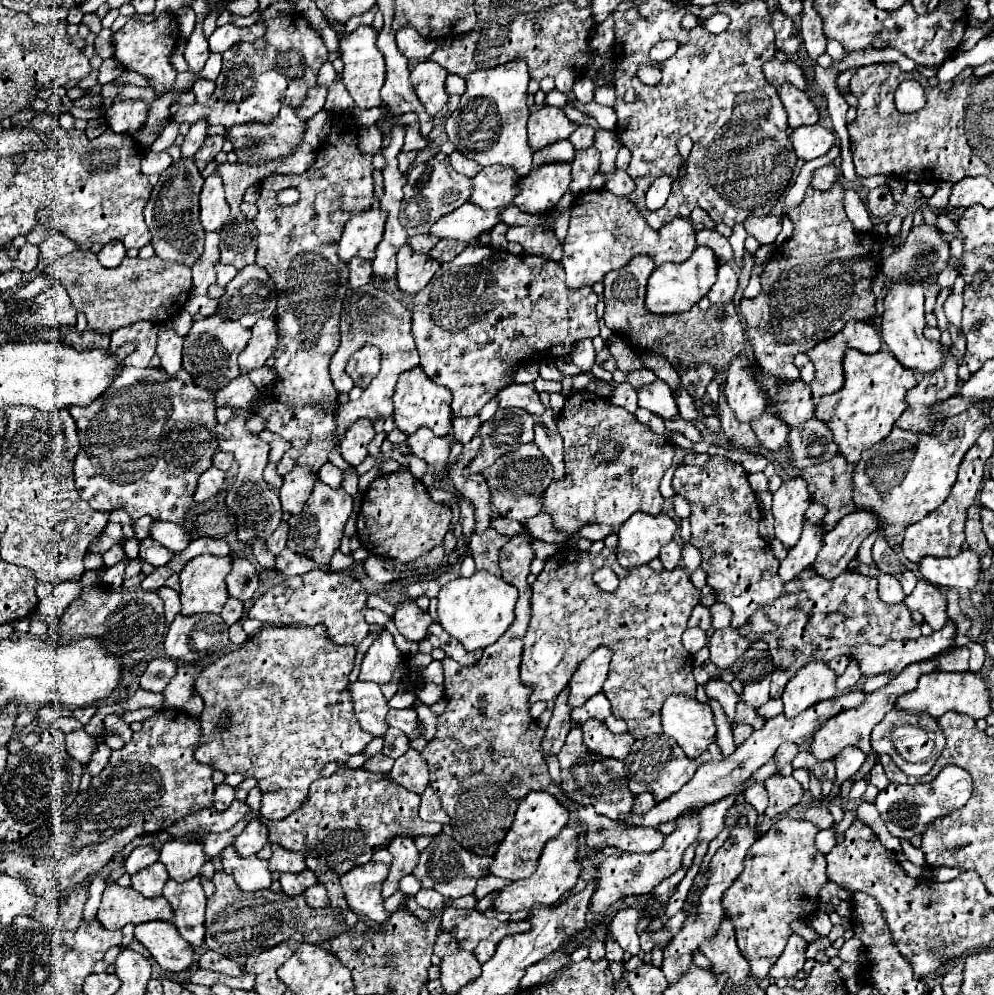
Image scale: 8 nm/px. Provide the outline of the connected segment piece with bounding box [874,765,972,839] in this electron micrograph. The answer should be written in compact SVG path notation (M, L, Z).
M946 765L938 773L938 777L930 783L918 783L918 785L890 783L886 789L878 793L874 805L894 837L910 839L914 835L922 835L926 823L960 809L970 799L970 795L972 795L972 777L968 777L968 771L956 765Z

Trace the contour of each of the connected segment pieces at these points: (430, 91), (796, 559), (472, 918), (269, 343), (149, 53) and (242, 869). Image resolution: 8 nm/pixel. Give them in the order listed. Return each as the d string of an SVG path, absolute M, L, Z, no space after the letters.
M420 61L410 73L412 87L416 91L416 97L420 99L426 113L432 117L446 105L448 95L444 91L444 77L448 75L446 69L442 69L434 61Z
M810 521L804 523L800 541L788 551L786 559L780 563L780 579L782 581L790 581L792 577L796 577L802 569L810 567L812 561L816 559L816 553L820 551L822 545L822 537L824 537L824 525L812 525Z
M446 907L442 915L442 931L450 933L458 941L458 949L474 951L478 941L490 939L498 943L502 937L510 933L522 933L528 931L530 925L526 921L496 921L486 919L478 911L462 911L454 907Z
M276 317L260 319L252 327L252 339L248 341L246 349L240 353L238 363L242 373L248 373L252 369L258 369L266 363L268 357L272 357L274 349L278 343L278 333L276 333Z
M160 15L154 23L142 23L138 19L128 19L128 23L112 35L114 57L130 71L142 73L150 79L156 91L168 91L176 79L176 69L170 65L170 55L178 39L178 23L172 15Z
M226 847L222 851L222 863L224 863L224 871L234 877L236 885L244 893L264 891L264 889L270 889L270 885L272 885L272 875L268 871L268 863L260 861L256 855L244 859L244 857L236 855L234 847Z

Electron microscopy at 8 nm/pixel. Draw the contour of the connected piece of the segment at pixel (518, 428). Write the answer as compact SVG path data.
M498 409L494 417L480 425L480 451L470 461L470 473L482 473L498 457L518 449L522 443L534 441L534 419L524 409Z

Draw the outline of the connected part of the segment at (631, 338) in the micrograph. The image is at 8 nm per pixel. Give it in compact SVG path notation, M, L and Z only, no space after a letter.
M636 255L624 269L612 271L604 281L604 303L606 313L604 321L614 333L618 333L636 353L654 353L670 361L670 365L684 375L692 367L710 365L716 373L728 369L734 357L744 355L746 339L732 303L726 303L724 311L720 307L710 307L708 311L700 311L694 305L688 313L676 315L656 315L648 313L644 305L646 295L646 281L654 271L654 263L648 255Z

